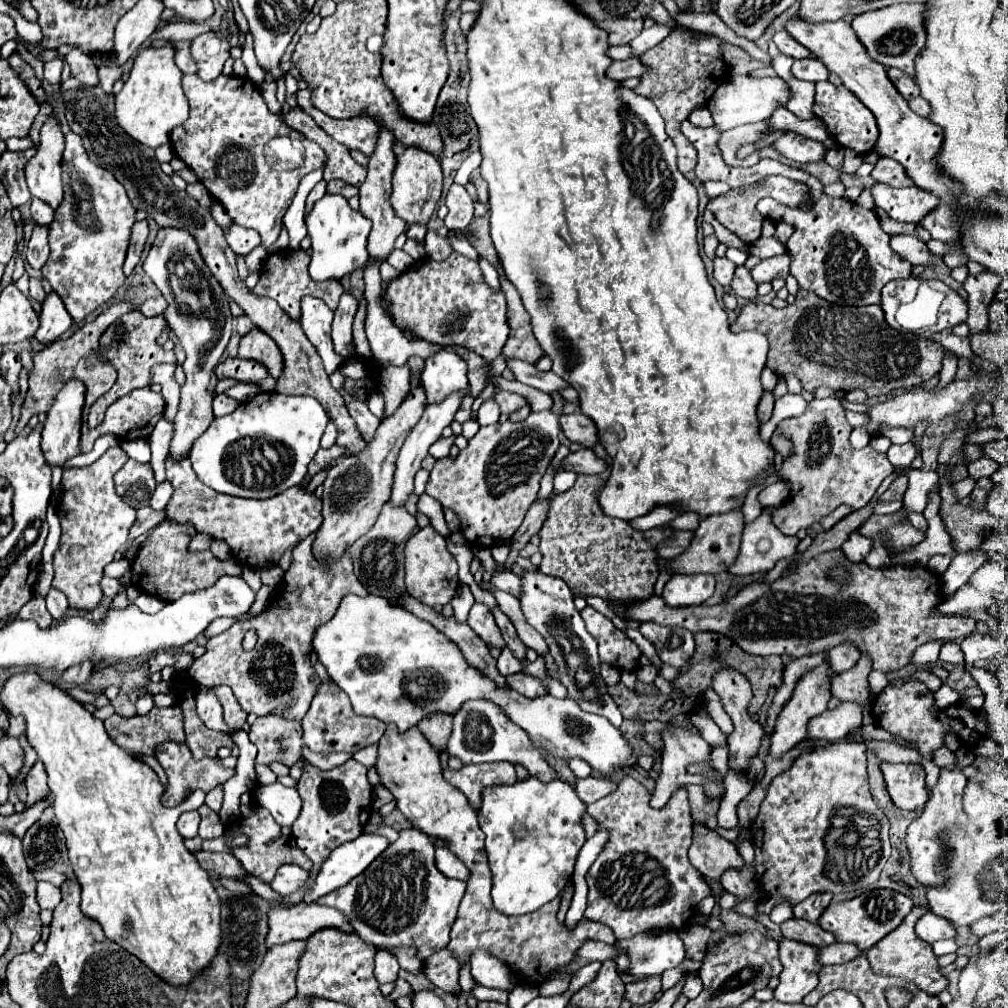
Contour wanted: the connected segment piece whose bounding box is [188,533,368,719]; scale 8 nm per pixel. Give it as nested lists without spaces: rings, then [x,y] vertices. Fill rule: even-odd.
[[[316,533],[308,535],[294,549],[292,565],[284,575],[282,607],[270,607],[268,613],[250,621],[238,621],[228,631],[212,637],[206,645],[206,653],[188,669],[190,677],[204,687],[228,685],[246,713],[280,713],[284,717],[302,719],[320,685],[320,679],[310,663],[312,637],[316,629],[330,621],[342,597],[350,593],[360,597],[368,595],[366,587],[354,575],[352,559],[348,555],[328,567],[312,557],[314,535]],[[250,627],[258,631],[258,643],[254,651],[244,651],[242,639]]]

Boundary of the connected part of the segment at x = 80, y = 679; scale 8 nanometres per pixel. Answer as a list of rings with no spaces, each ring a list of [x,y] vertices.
[[[84,661],[82,665],[72,665],[62,673],[62,679],[70,685],[86,685],[92,675],[92,663]]]

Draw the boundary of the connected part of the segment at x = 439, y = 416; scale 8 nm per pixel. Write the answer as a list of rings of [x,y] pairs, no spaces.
[[[466,389],[464,393],[456,393],[456,397],[448,397],[448,401],[444,401],[444,405],[430,405],[428,409],[424,409],[424,415],[420,417],[420,421],[416,423],[416,427],[412,429],[412,433],[406,437],[404,447],[400,449],[400,455],[398,455],[398,461],[396,461],[396,473],[394,473],[392,495],[390,495],[392,505],[404,505],[406,499],[408,499],[408,495],[414,491],[414,485],[412,485],[412,483],[414,483],[416,471],[420,469],[422,459],[428,455],[430,445],[442,435],[442,429],[452,423],[454,413],[456,413],[456,409],[460,407],[460,401],[462,401],[464,395],[468,395],[468,389]]]

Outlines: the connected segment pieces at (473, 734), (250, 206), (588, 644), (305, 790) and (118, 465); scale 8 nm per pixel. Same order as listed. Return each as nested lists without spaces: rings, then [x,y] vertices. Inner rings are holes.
[[[468,701],[468,705],[464,705],[464,709],[460,709],[460,713],[454,717],[454,731],[448,741],[448,755],[460,757],[464,763],[508,761],[512,765],[522,765],[532,777],[544,783],[560,779],[560,775],[544,761],[540,749],[530,743],[528,735],[518,725],[512,725],[512,721],[508,721],[504,713],[496,709],[496,705],[488,705],[488,701]]]
[[[184,75],[182,87],[190,101],[190,119],[172,131],[176,155],[196,173],[230,219],[258,231],[262,245],[270,249],[282,231],[282,217],[298,191],[300,179],[326,165],[328,157],[324,149],[284,127],[284,123],[268,111],[260,87],[246,77],[220,75],[216,81],[206,83],[198,75]],[[274,137],[278,137],[278,157],[268,157],[266,161],[264,147]]]
[[[524,571],[522,587],[524,587],[524,595],[520,601],[522,601],[522,611],[526,615],[526,621],[546,639],[550,653],[556,659],[556,665],[560,671],[560,683],[568,689],[568,697],[576,699],[584,711],[602,715],[612,725],[620,727],[622,713],[614,703],[614,699],[608,695],[606,683],[600,677],[600,659],[596,651],[596,641],[586,631],[586,625],[578,609],[574,607],[574,597],[568,585],[560,577]]]
[[[354,759],[332,771],[322,771],[304,761],[304,773],[298,781],[302,811],[292,825],[292,835],[298,847],[312,859],[314,867],[320,867],[328,859],[332,849],[360,837],[364,825],[368,823],[374,789],[368,783],[366,773],[368,769]]]
[[[114,445],[108,447],[106,453],[88,467],[64,469],[64,497],[56,509],[62,525],[62,539],[54,553],[52,587],[68,597],[72,609],[94,611],[98,607],[102,601],[102,571],[114,559],[118,549],[124,549],[128,531],[136,521],[136,511],[130,505],[124,505],[120,497],[116,497],[112,481],[114,473],[118,473],[126,461],[128,453],[120,445]]]

